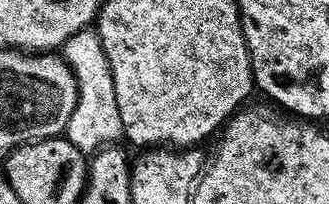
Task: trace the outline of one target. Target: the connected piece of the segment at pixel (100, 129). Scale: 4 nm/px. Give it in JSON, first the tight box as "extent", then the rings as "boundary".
{"extent":[62,29,124,156],"boundary":[[[95,29],[74,32],[63,44],[62,57],[72,69],[76,87],[74,112],[70,112],[63,137],[68,138],[70,144],[74,144],[74,148],[78,148],[85,156],[91,156],[96,151],[113,145],[117,141],[116,137],[119,139],[124,133],[122,116],[118,116],[118,100],[114,96],[114,76]]]}

